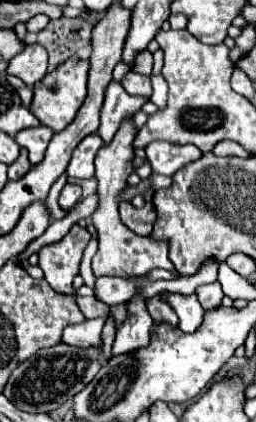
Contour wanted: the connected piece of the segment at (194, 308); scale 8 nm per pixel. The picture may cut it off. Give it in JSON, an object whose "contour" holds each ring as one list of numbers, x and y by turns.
{"contour":[[159,293,161,299,165,299,165,303,169,303,175,311,175,315,179,317,179,329,185,333,193,333,201,319,203,319,203,307,197,301,197,295,181,295,181,293]]}

